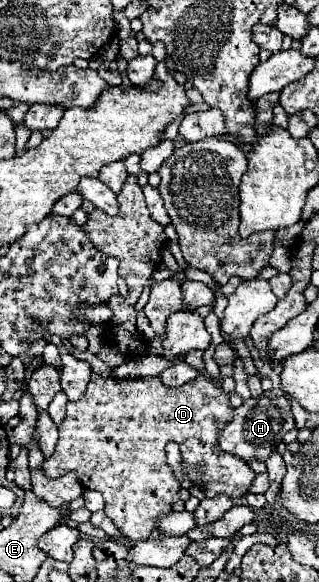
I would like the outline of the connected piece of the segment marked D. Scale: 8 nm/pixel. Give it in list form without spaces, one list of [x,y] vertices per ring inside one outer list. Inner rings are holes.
[[[92,373],[92,379],[88,381],[88,389],[82,399],[68,401],[68,413],[58,425],[60,439],[56,443],[54,455],[46,459],[42,467],[52,479],[64,475],[64,471],[74,471],[86,489],[96,489],[104,495],[104,513],[112,519],[112,523],[122,531],[124,537],[132,541],[148,539],[158,523],[158,517],[172,513],[172,505],[180,499],[180,483],[166,463],[164,449],[170,441],[176,441],[180,445],[182,461],[188,465],[188,475],[194,483],[204,483],[206,497],[226,493],[236,499],[248,491],[256,473],[248,467],[246,461],[218,449],[216,433],[226,421],[234,417],[232,411],[234,409],[228,403],[228,395],[222,391],[222,387],[216,387],[214,381],[206,376],[199,376],[184,383],[182,387],[168,387],[162,383],[160,375],[116,381],[114,377],[102,377],[98,373]],[[196,465],[202,465],[202,475],[196,473]]]

